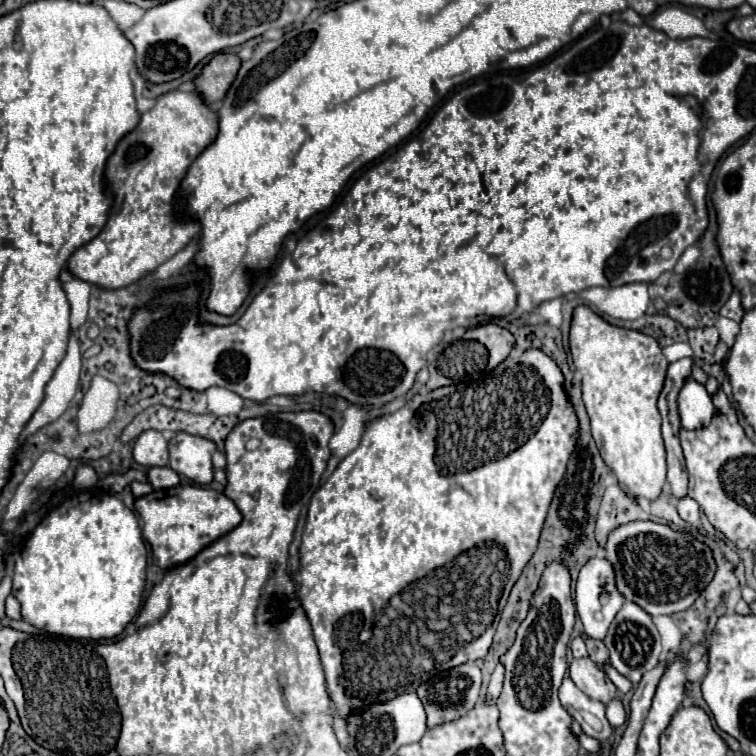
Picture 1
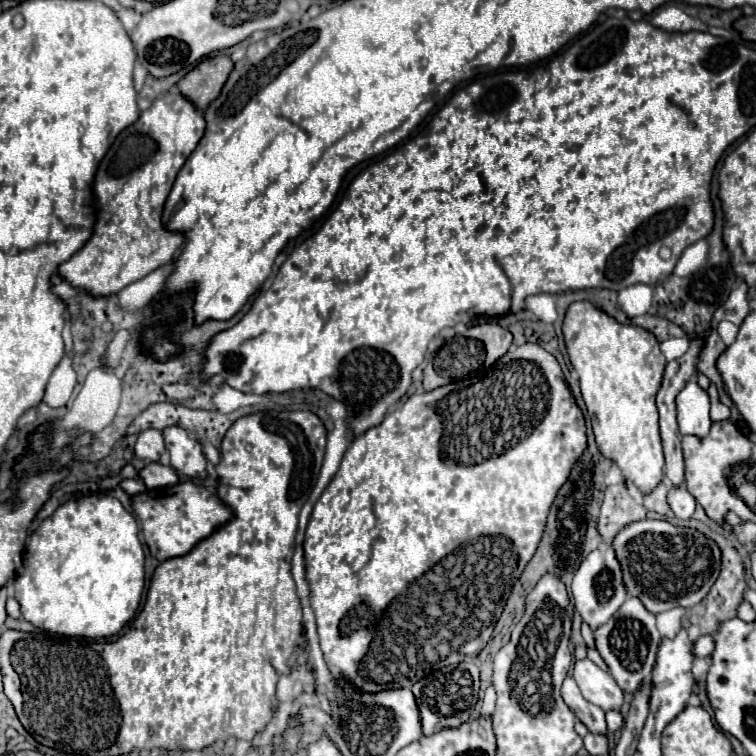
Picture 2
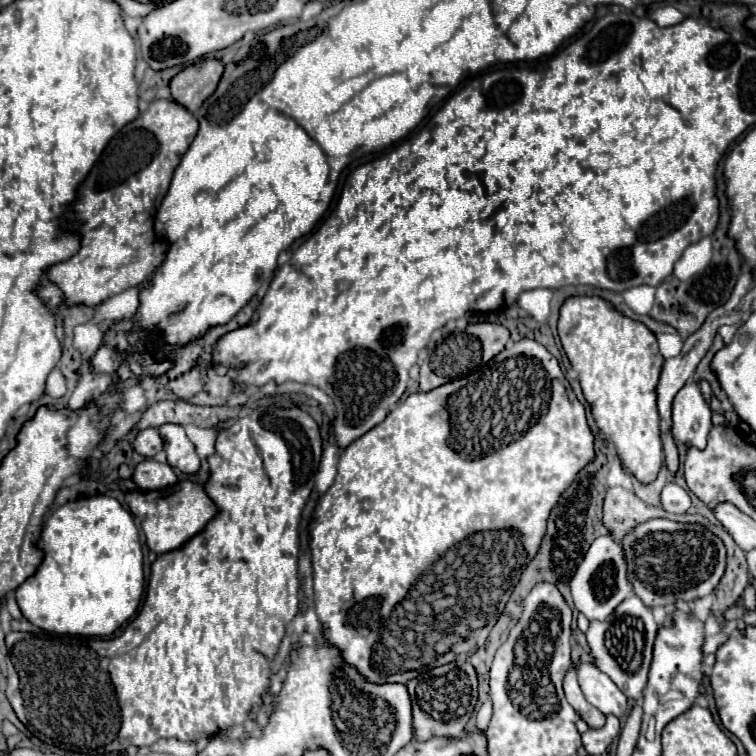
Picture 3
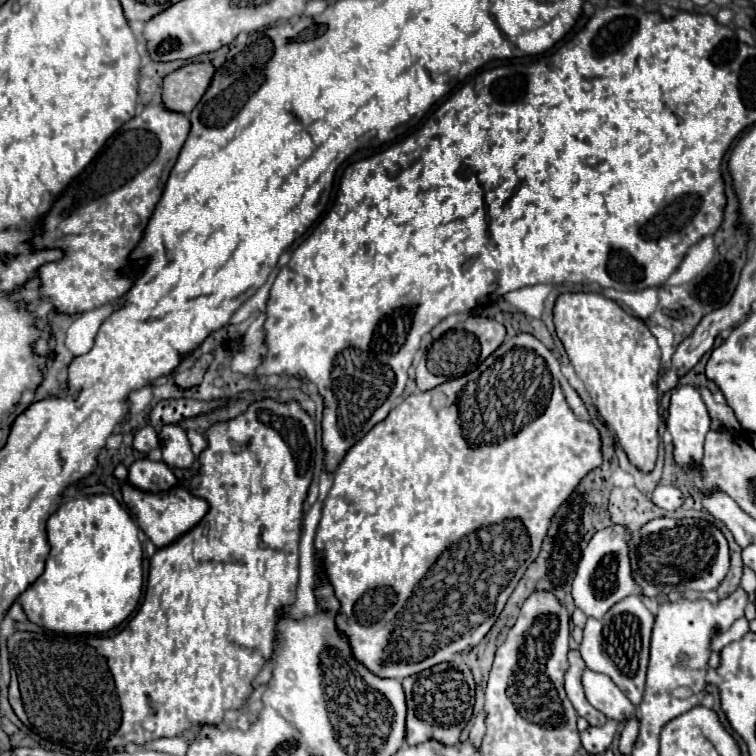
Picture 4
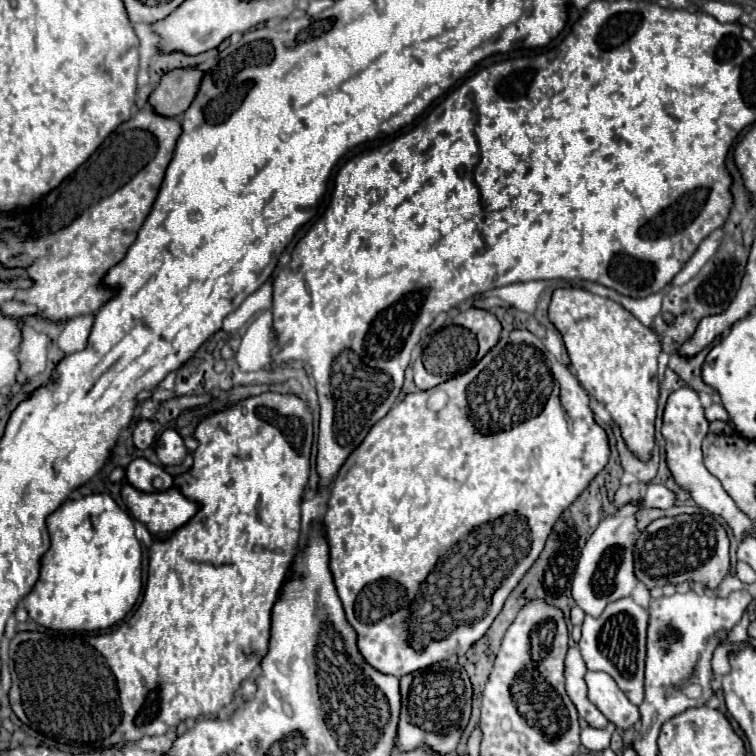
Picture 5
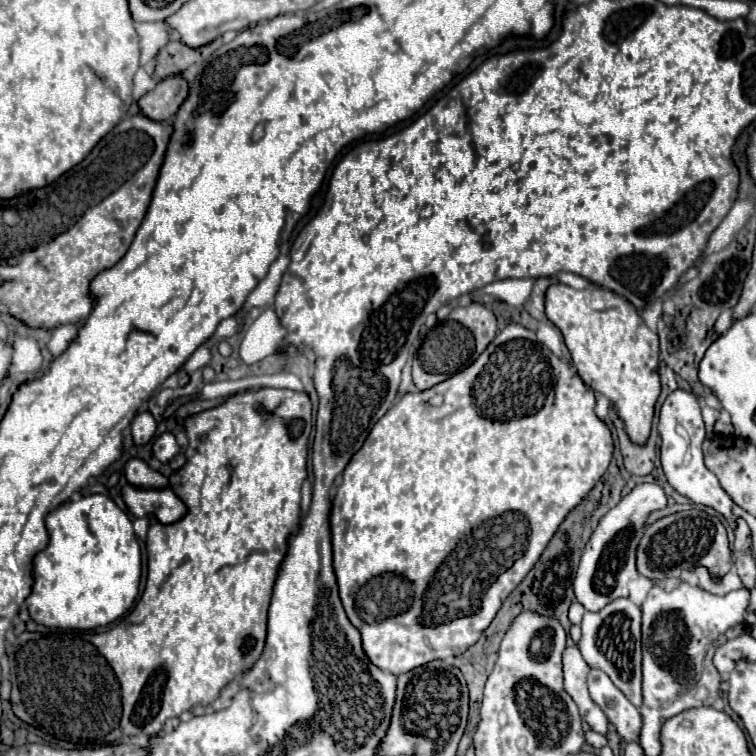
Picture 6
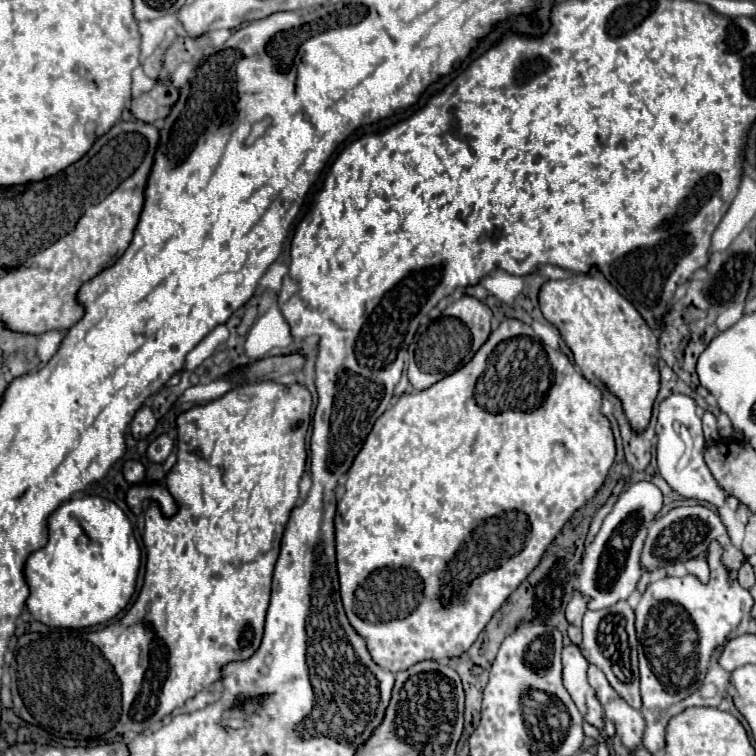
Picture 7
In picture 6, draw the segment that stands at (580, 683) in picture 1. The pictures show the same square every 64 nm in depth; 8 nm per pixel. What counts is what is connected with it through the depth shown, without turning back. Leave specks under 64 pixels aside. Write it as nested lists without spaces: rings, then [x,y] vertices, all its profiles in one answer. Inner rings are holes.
[[[592,668],[588,674],[588,690],[592,700],[602,708],[606,718],[616,726],[622,740],[636,742],[642,728],[642,716],[638,708],[632,706],[630,700],[612,684],[612,680],[596,668]]]

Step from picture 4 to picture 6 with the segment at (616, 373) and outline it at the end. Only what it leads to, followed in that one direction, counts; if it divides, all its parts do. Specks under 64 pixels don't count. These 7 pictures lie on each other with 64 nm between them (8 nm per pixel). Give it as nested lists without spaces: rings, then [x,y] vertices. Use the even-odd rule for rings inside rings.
[[[550,284],[544,310],[548,320],[560,328],[580,378],[616,406],[632,442],[644,444],[660,394],[658,334],[640,320],[638,310],[628,300],[598,284],[584,290],[574,290],[566,284]]]

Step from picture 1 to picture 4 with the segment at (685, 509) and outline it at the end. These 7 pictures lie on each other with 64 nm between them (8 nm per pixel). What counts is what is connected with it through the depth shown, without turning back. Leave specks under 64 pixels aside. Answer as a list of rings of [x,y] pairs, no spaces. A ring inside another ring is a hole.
[[[656,486],[652,502],[664,510],[676,510],[682,506],[682,492],[676,486]]]

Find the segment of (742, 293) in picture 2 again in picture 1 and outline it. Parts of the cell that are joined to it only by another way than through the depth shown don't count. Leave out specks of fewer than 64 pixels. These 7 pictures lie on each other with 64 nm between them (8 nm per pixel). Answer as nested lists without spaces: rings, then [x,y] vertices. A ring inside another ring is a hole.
[[[734,290],[732,296],[728,298],[728,302],[720,308],[720,316],[724,316],[724,318],[732,318],[732,320],[736,320],[736,322],[742,320],[742,316],[744,316],[744,308],[742,308],[740,292],[738,292],[738,290]]]

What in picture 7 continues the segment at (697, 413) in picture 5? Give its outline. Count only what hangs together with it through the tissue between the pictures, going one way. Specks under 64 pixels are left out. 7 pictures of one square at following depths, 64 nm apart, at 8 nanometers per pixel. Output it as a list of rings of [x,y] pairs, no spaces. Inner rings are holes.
[[[670,394],[660,402],[656,422],[656,460],[660,476],[684,498],[694,498],[698,502],[708,502],[712,506],[722,506],[726,502],[724,490],[714,480],[712,472],[704,462],[704,436],[702,436],[702,420],[696,416],[696,404],[690,396]]]

